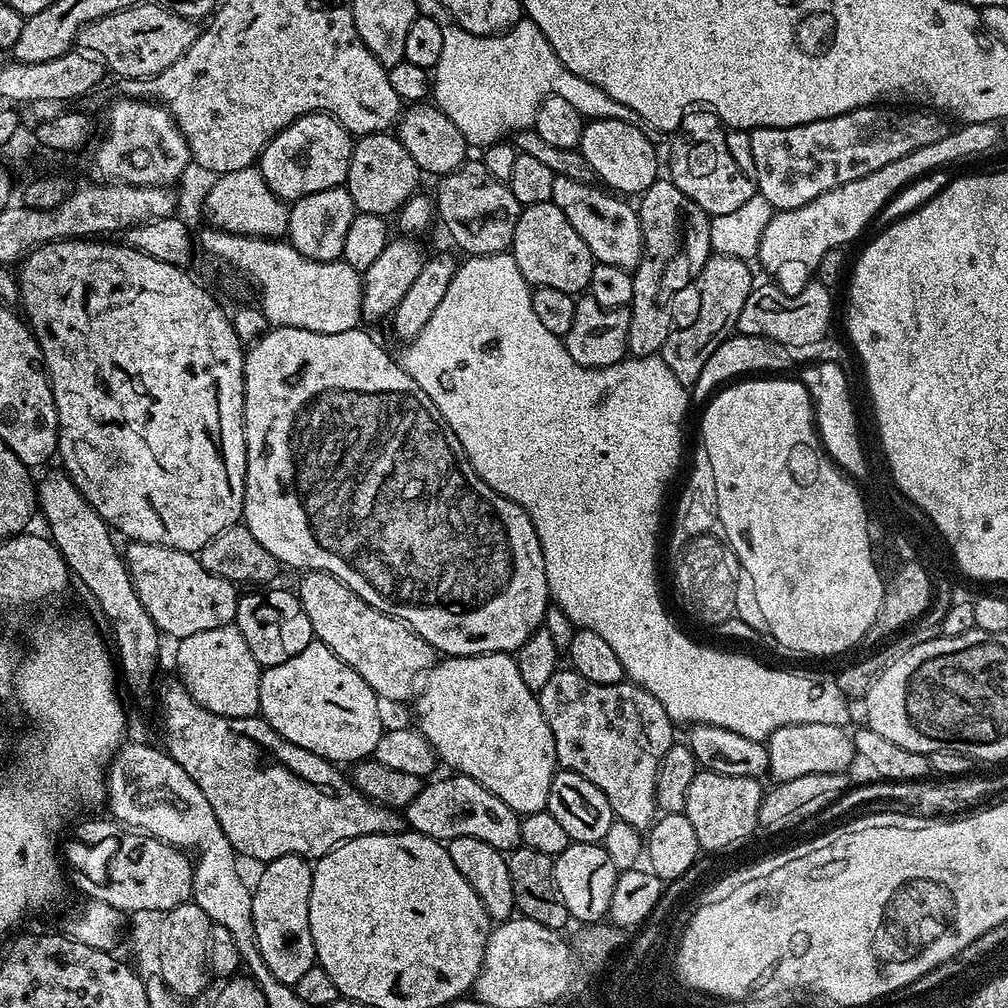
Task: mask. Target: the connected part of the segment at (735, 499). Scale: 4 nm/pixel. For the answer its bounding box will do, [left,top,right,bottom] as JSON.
[698,378,880,658]

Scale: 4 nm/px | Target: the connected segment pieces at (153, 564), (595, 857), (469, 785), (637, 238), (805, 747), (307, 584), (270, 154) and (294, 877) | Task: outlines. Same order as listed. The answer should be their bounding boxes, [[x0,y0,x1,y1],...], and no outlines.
[[122,540,237,642],[554,843,618,926],[406,774,521,854],[551,176,644,269],[766,724,857,781],[298,571,433,701],[258,112,354,201],[252,856,316,985]]

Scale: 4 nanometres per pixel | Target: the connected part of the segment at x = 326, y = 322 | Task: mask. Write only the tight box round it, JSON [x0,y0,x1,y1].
[264,257,358,334]

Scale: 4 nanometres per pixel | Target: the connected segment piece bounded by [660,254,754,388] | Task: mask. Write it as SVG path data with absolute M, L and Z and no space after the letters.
M713 254L699 274L686 286L682 286L682 290L678 290L672 299L671 328L660 355L678 382L682 382L685 387L691 388L697 382L712 352L714 336L723 335L735 327L738 314L754 287L752 272L748 267L749 261Z

